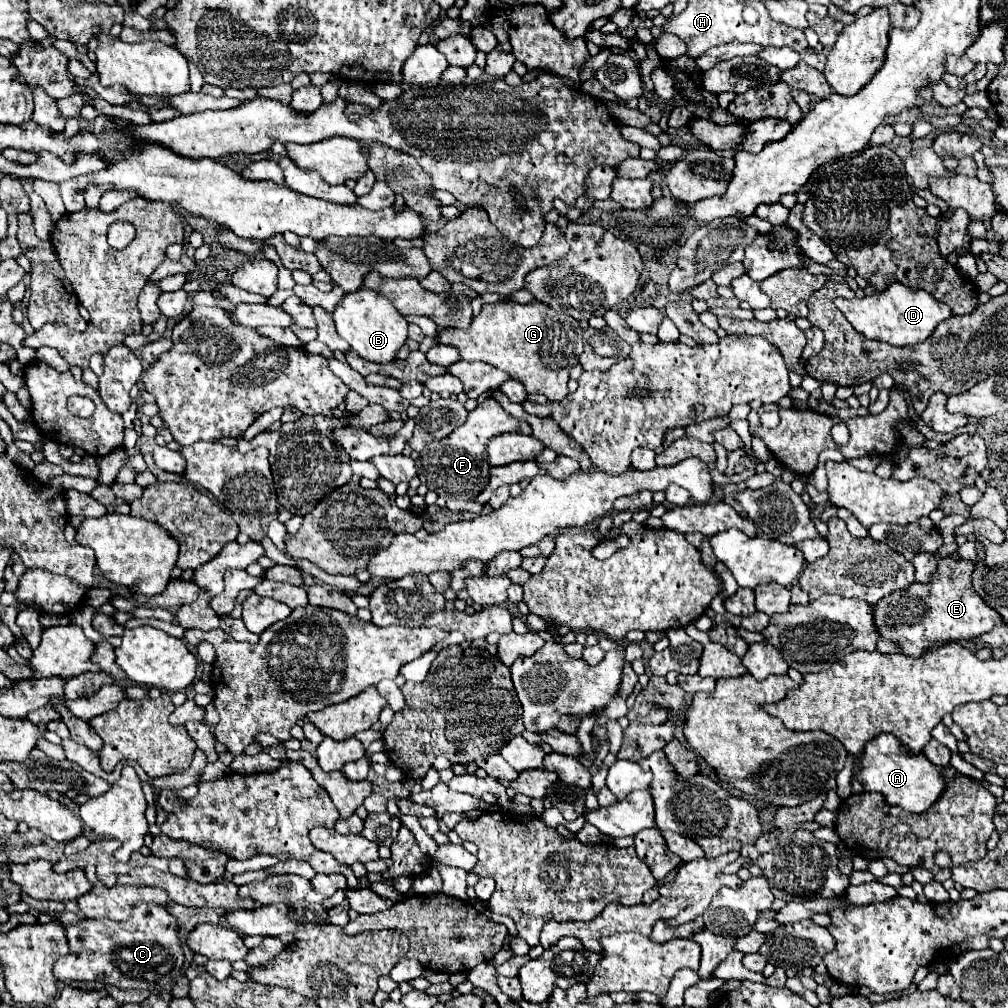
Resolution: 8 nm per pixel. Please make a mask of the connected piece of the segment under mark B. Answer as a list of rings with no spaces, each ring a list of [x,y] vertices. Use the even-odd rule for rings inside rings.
[[[361,288],[353,294],[345,294],[343,302],[337,306],[337,310],[333,312],[335,318],[335,326],[339,336],[367,362],[385,366],[391,364],[397,358],[397,352],[401,350],[401,346],[407,340],[407,322],[405,318],[387,304],[385,298],[381,298],[381,294],[375,294],[373,290]]]

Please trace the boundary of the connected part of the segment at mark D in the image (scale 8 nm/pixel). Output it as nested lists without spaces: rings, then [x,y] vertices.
[[[893,282],[889,288],[883,292],[875,292],[871,296],[863,298],[835,298],[835,306],[845,314],[845,318],[857,328],[861,334],[865,334],[871,340],[887,342],[893,346],[913,346],[929,338],[929,334],[945,322],[947,318],[953,316],[951,308],[933,296],[929,296],[925,290],[913,290],[903,286],[901,282]]]

